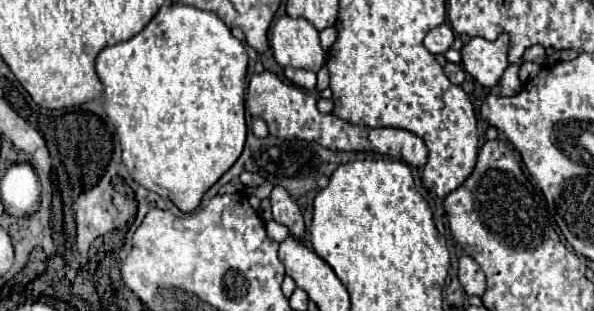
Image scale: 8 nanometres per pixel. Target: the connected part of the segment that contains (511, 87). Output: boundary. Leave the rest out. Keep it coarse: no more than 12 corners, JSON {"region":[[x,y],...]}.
{"region":[[522,63],[511,64],[500,80],[500,95],[512,97],[523,88],[518,78]]}

